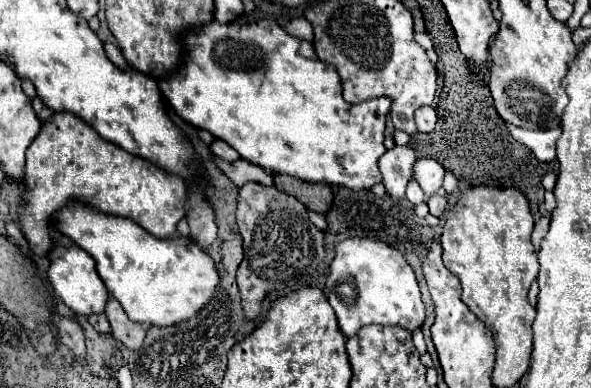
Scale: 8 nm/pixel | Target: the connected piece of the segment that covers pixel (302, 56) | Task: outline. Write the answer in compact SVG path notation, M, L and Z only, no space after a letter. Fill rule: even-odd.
M214 19L184 35L182 55L178 69L168 79L158 81L164 99L184 121L226 141L242 159L270 173L288 173L298 179L344 185L348 189L370 189L382 181L378 159L386 151L384 125L392 101L384 97L356 105L346 103L336 67L316 59L312 43L288 35L272 19L256 23L236 19L226 25Z

